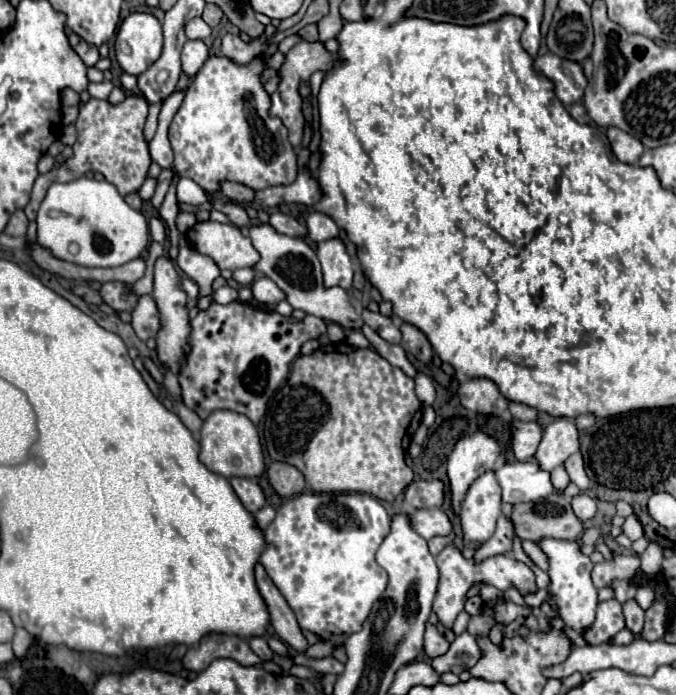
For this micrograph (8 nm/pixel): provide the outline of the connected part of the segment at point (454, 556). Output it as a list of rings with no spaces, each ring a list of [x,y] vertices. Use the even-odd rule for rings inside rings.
[[[447,544],[439,556],[437,556],[437,566],[441,570],[441,580],[439,580],[439,590],[437,590],[437,600],[433,602],[433,612],[437,614],[439,622],[445,626],[445,628],[451,628],[457,614],[465,610],[465,594],[469,592],[469,588],[477,586],[477,584],[489,584],[489,586],[495,586],[499,590],[509,590],[509,588],[515,588],[519,590],[523,596],[529,594],[529,592],[535,592],[537,590],[537,584],[535,584],[535,574],[533,570],[523,564],[523,562],[513,562],[511,556],[507,554],[499,554],[499,556],[489,556],[485,558],[483,562],[475,562],[473,558],[465,558],[461,550],[455,546],[455,544]]]

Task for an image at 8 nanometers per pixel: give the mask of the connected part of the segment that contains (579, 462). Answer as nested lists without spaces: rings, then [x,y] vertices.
[[[575,452],[573,456],[569,456],[565,460],[565,468],[567,468],[567,474],[569,474],[571,482],[575,482],[581,490],[589,488],[589,476],[585,472],[585,462],[583,462],[583,454],[581,452]]]

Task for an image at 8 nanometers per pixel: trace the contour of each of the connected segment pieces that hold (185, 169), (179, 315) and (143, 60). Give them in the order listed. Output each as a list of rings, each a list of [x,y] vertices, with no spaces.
[[[211,56],[191,80],[185,100],[171,120],[169,140],[179,176],[195,180],[209,194],[219,192],[221,180],[231,180],[253,190],[263,190],[269,186],[291,184],[297,178],[297,156],[287,140],[285,126],[281,124],[281,120],[269,116],[269,94],[263,90],[263,84],[259,80],[263,68],[265,66],[261,58],[255,58],[247,66],[237,66],[225,56]]]
[[[167,256],[157,258],[155,262],[155,284],[153,284],[153,300],[161,312],[161,332],[157,334],[157,354],[161,364],[169,366],[175,374],[181,368],[181,356],[183,352],[189,350],[187,338],[189,338],[189,318],[187,318],[187,294],[179,288],[179,276],[175,270],[173,260],[169,260]]]
[[[149,12],[129,14],[117,32],[115,58],[123,72],[139,76],[161,56],[163,32],[159,20]]]

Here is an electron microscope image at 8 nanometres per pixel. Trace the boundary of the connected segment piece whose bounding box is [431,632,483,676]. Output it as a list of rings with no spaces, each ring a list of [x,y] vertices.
[[[461,634],[455,638],[455,642],[451,644],[449,652],[445,656],[439,656],[437,660],[431,662],[433,670],[439,672],[439,674],[445,674],[445,672],[453,672],[453,674],[461,674],[465,670],[471,670],[477,660],[481,658],[481,648],[477,646],[475,638],[471,634]]]

